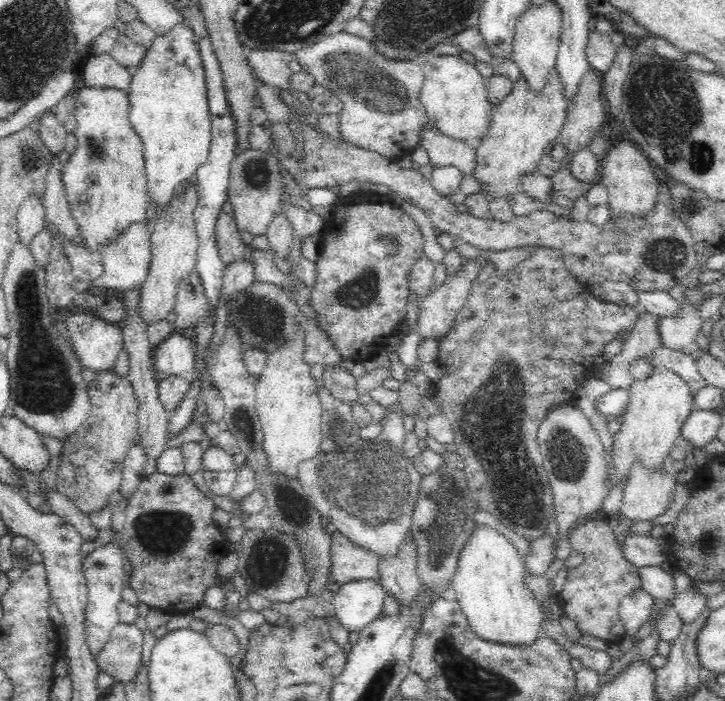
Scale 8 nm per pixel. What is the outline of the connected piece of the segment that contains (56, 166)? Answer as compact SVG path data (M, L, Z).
M58 158L52 160L50 172L46 176L46 194L44 194L44 198L42 199L45 209L44 214L45 217L48 217L48 220L58 225L58 229L60 229L62 235L66 235L74 243L85 247L81 244L79 230L74 222L73 216L70 216L65 192L59 179L59 172L61 171L62 165Z

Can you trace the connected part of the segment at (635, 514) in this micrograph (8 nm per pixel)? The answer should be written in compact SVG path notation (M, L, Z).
M637 463L623 490L620 515L630 521L652 521L671 504L676 484L675 476L667 476L664 469L648 470Z

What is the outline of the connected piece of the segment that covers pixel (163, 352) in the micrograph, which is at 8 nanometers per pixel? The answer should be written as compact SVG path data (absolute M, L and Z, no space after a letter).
M181 333L168 335L153 350L153 370L191 378L196 373L196 350L198 345L192 337Z

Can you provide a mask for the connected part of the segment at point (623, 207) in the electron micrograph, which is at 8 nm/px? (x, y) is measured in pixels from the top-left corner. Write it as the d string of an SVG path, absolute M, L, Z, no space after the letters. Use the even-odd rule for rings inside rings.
M632 141L618 142L607 154L606 162L600 167L597 181L608 191L607 204L611 220L618 220L629 214L642 221L644 214L656 206L660 183L652 171L652 166L646 155Z

